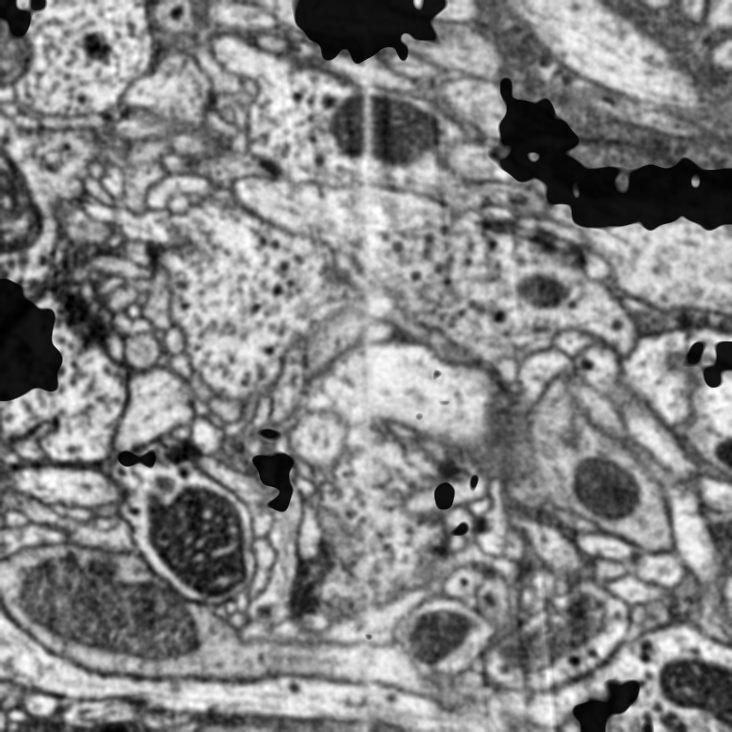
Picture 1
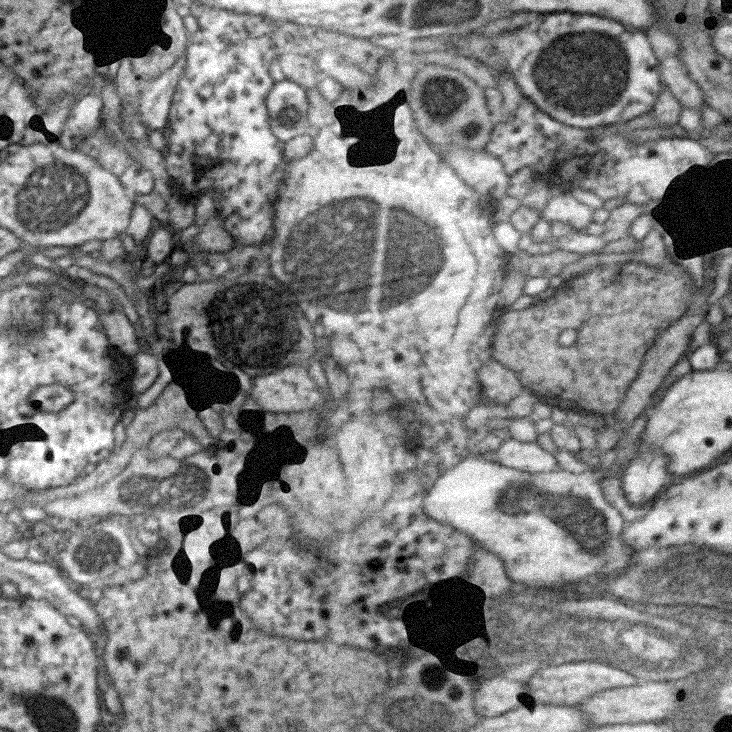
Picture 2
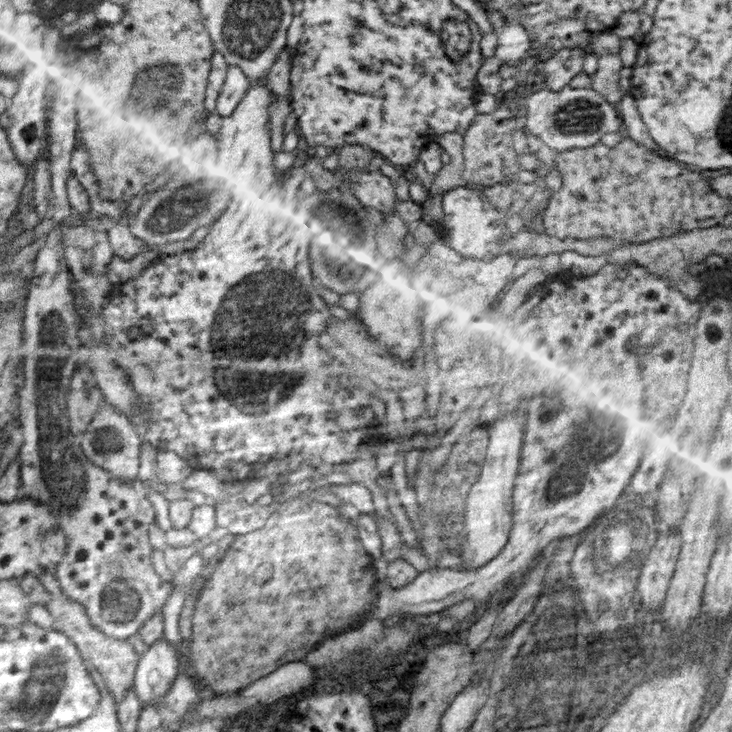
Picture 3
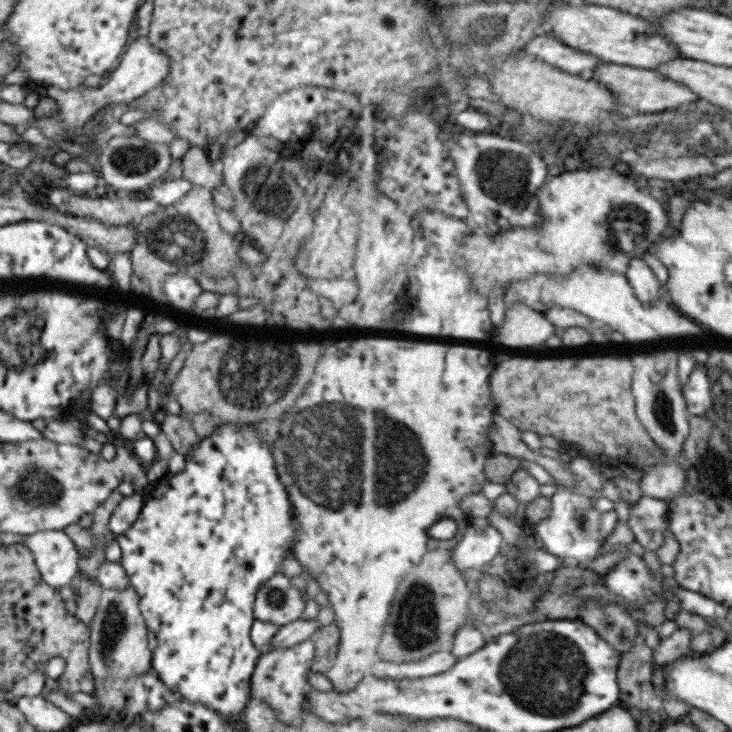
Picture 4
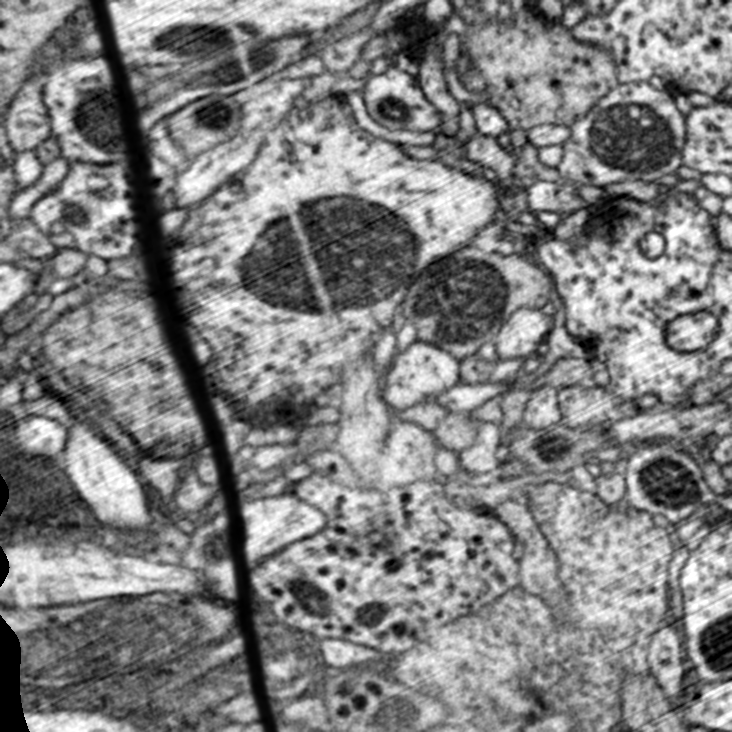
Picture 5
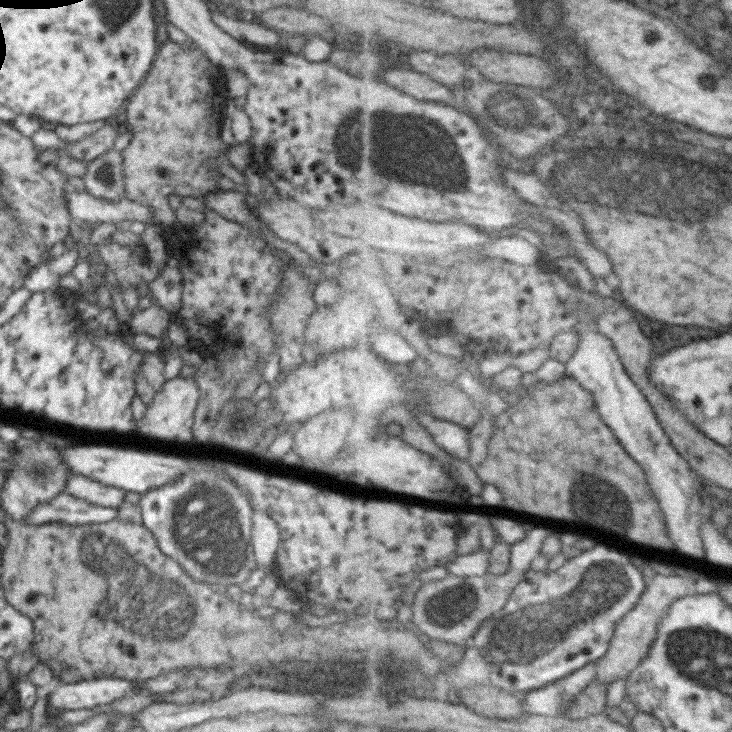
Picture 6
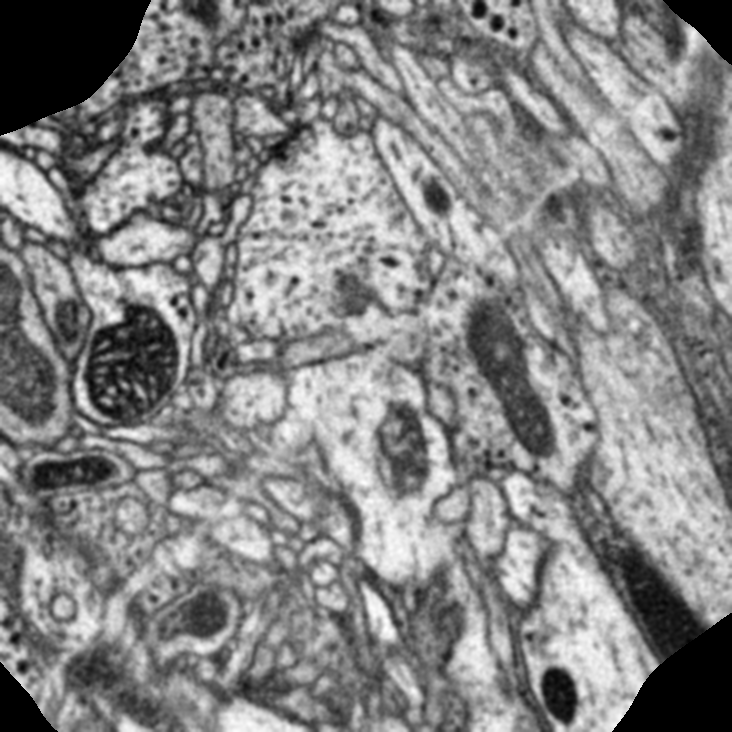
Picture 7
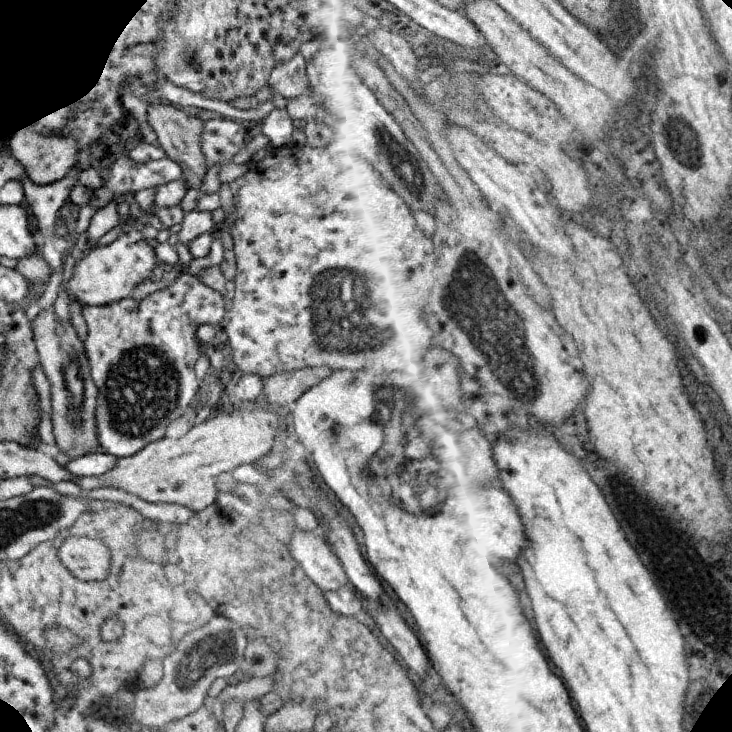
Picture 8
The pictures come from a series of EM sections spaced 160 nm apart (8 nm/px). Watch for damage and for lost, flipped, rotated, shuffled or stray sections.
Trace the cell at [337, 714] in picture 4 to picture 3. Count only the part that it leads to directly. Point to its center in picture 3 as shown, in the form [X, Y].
[18, 539]

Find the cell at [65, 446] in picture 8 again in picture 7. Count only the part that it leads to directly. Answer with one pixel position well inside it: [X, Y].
[66, 315]

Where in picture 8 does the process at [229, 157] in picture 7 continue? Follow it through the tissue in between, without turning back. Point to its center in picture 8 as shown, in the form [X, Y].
[178, 136]

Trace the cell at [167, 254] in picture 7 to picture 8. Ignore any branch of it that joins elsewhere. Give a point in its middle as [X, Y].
[104, 274]

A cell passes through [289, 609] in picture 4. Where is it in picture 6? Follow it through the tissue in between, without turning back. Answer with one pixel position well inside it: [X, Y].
[204, 521]

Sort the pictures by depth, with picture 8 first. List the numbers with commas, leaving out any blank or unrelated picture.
8, 7, 1, 6, 3, 5, 2, 4

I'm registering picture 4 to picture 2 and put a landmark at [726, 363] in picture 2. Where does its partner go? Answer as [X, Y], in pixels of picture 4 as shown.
[726, 389]

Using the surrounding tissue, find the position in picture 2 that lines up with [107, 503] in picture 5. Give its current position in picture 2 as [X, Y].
[665, 444]

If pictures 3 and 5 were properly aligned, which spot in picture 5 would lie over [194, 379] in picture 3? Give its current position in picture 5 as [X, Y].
[269, 206]

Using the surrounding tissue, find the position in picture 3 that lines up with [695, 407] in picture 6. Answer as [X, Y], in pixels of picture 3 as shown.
[324, 701]

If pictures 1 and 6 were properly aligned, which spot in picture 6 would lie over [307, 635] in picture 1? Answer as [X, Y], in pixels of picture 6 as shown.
[312, 613]

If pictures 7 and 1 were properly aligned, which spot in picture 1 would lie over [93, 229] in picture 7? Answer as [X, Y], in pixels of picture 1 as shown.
[78, 467]

